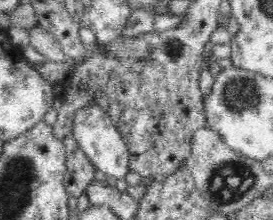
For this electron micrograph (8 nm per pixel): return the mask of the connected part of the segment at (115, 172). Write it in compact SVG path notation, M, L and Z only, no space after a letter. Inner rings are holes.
M87 106L74 119L74 136L80 148L86 153L100 172L112 178L124 178L131 170L129 147L120 127L113 125L112 117L103 108Z

